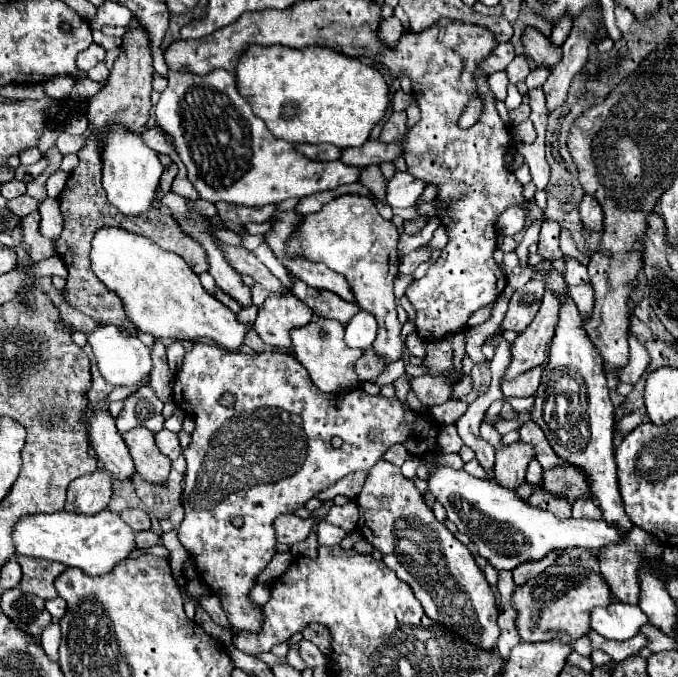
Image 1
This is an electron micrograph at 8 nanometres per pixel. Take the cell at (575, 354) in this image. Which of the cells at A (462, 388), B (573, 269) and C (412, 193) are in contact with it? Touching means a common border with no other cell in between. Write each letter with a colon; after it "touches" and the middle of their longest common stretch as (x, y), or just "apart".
A: apart
B: touches (564, 280)
C: apart

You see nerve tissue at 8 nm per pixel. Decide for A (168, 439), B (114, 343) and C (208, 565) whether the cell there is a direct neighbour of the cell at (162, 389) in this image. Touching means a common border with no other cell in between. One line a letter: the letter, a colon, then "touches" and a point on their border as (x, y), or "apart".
A: apart
B: touches (152, 366)
C: touches (172, 388)

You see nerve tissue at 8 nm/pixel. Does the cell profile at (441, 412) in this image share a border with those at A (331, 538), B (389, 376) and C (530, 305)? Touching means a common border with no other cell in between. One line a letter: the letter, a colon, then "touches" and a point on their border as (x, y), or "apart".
A: apart
B: apart
C: apart

